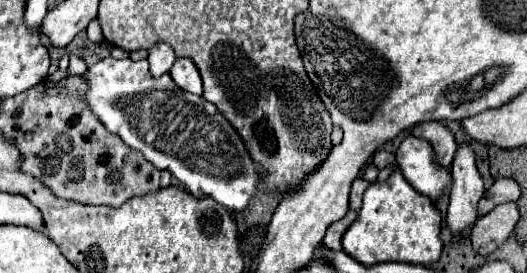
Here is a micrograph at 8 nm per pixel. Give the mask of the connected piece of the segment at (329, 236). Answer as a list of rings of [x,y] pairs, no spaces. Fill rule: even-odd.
[[[348,210],[348,214],[346,214],[342,220],[330,224],[330,228],[326,230],[326,236],[324,236],[324,246],[330,248],[330,250],[342,250],[340,238],[342,238],[342,234],[346,232],[346,228],[356,220],[356,216],[358,216],[356,212]]]

